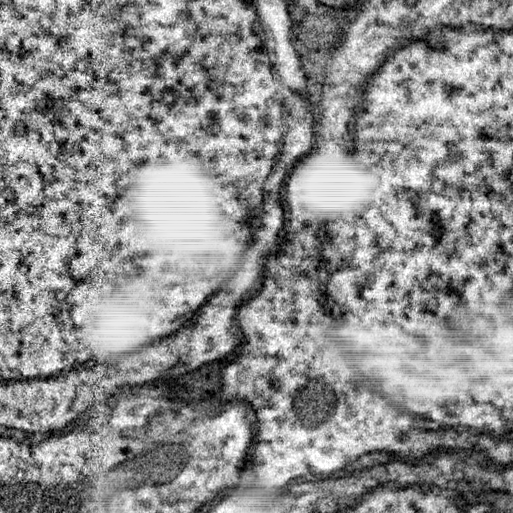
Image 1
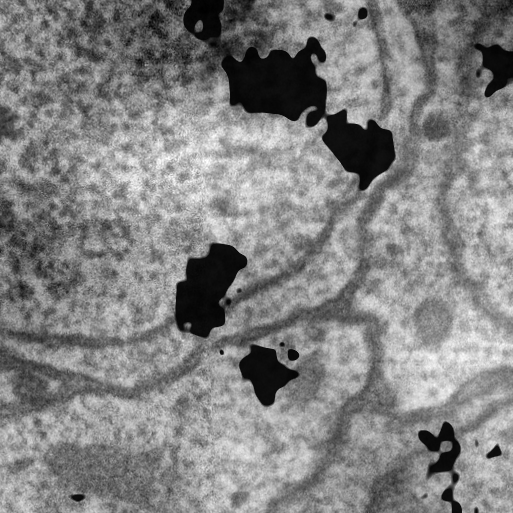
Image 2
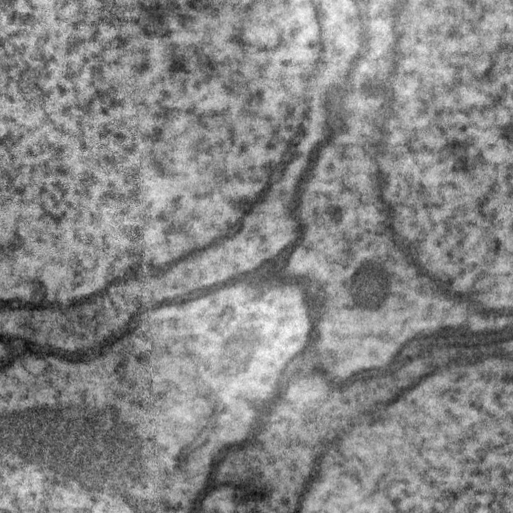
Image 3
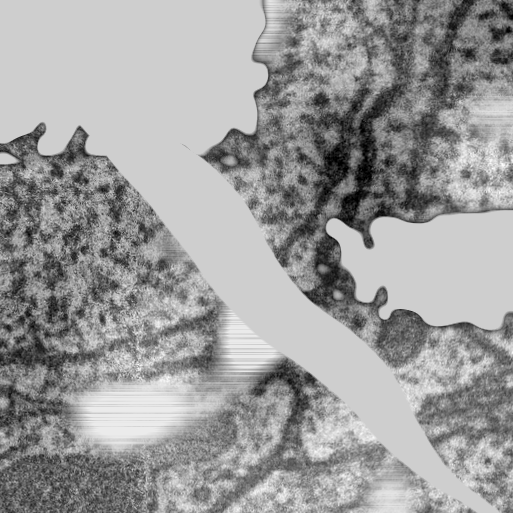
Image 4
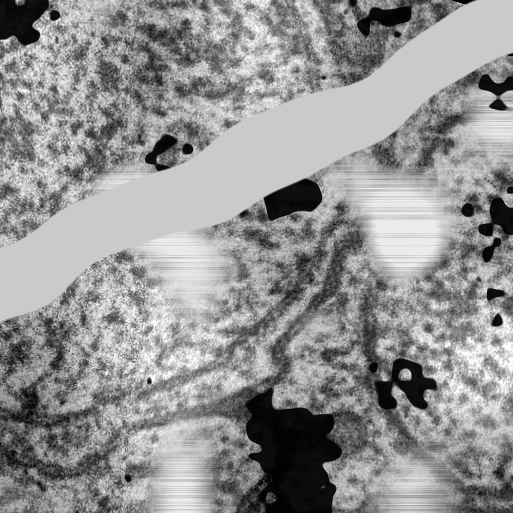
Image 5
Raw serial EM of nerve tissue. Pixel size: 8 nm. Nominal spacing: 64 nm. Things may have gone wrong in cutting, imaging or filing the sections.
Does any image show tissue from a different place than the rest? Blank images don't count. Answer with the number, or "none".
none

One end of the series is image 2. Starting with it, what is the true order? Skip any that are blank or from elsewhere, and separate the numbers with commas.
2, 3, 5, 4, 1

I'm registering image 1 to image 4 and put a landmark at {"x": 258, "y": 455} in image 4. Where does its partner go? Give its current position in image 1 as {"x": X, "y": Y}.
{"x": 217, "y": 478}

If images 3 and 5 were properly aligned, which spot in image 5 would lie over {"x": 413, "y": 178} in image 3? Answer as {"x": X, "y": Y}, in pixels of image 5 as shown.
{"x": 410, "y": 336}

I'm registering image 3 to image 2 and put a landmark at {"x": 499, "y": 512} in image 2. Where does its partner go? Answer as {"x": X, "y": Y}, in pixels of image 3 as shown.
{"x": 441, "y": 470}

